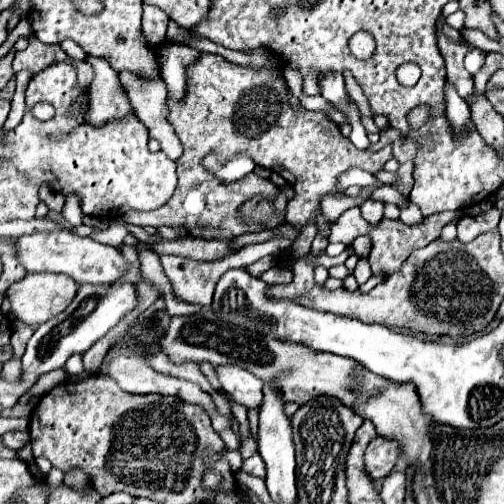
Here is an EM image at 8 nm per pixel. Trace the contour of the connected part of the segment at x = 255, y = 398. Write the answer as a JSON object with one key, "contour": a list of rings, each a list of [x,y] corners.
{"contour":[[[218,365],[214,367],[216,377],[222,389],[240,405],[244,407],[260,407],[262,397],[262,381],[256,379],[240,365]]]}

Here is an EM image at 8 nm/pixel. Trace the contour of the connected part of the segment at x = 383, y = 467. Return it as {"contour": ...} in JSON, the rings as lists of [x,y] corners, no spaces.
{"contour":[[[384,437],[372,439],[364,457],[368,475],[372,475],[372,479],[386,477],[394,469],[398,455],[400,445],[396,443],[396,439],[384,439]]]}

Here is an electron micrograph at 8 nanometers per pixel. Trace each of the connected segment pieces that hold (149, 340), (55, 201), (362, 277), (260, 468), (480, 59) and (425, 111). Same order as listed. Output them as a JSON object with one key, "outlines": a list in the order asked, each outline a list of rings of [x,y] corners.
{"outlines":[[[[160,297],[154,305],[150,305],[146,311],[142,311],[136,319],[136,323],[128,329],[128,335],[136,335],[136,337],[126,337],[118,343],[114,343],[106,357],[102,359],[102,365],[96,369],[96,375],[108,375],[112,379],[118,381],[118,385],[128,391],[128,393],[158,393],[158,395],[174,395],[174,397],[180,397],[188,403],[196,403],[196,405],[202,405],[206,409],[206,413],[210,415],[212,419],[212,427],[214,431],[224,431],[224,429],[232,429],[232,419],[226,417],[226,415],[220,415],[218,409],[216,409],[216,403],[212,401],[212,397],[202,391],[196,383],[190,383],[190,381],[180,381],[180,379],[174,379],[174,377],[166,377],[166,375],[160,375],[152,369],[150,365],[150,351],[162,351],[162,345],[160,341],[164,339],[166,331],[168,331],[168,325],[170,325],[170,315],[166,311],[166,303],[164,303],[164,297]]],[[[40,185],[38,193],[40,193],[40,201],[44,201],[50,209],[62,211],[62,207],[64,207],[64,195],[62,195],[62,193],[50,189],[48,185]]],[[[362,257],[360,261],[358,261],[358,265],[356,265],[356,269],[354,269],[354,273],[352,273],[354,277],[356,277],[356,281],[362,285],[362,283],[366,283],[370,277],[372,277],[372,271],[370,271],[370,265],[368,265],[368,261]]],[[[256,453],[256,455],[252,455],[250,459],[246,459],[244,463],[242,463],[242,471],[246,471],[246,473],[250,473],[250,475],[258,475],[258,477],[266,477],[266,469],[264,469],[264,461],[262,461],[262,457]]],[[[472,49],[466,57],[464,57],[464,67],[470,75],[476,75],[482,65],[484,65],[484,59],[486,59],[486,53],[482,49]]],[[[420,105],[413,109],[408,114],[408,121],[414,130],[419,129],[421,126],[423,126],[430,118],[431,111],[429,106],[427,105]]]]}

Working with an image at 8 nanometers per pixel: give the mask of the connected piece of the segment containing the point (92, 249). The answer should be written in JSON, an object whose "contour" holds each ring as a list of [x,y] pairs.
{"contour":[[[66,229],[54,233],[22,235],[16,239],[16,247],[20,263],[26,267],[28,273],[64,273],[70,275],[76,283],[112,283],[118,281],[130,269],[130,265],[124,259],[124,253],[118,247],[98,243],[90,237],[80,237]]]}

